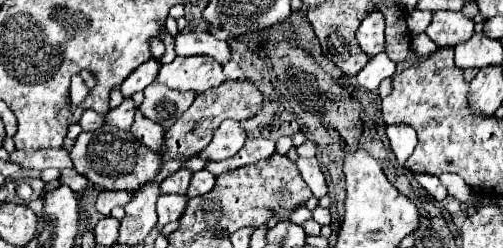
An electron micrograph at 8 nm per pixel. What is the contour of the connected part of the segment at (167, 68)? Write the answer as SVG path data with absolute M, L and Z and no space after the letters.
M177 56L169 64L161 64L155 82L171 86L179 92L203 92L227 80L219 62L211 56Z

